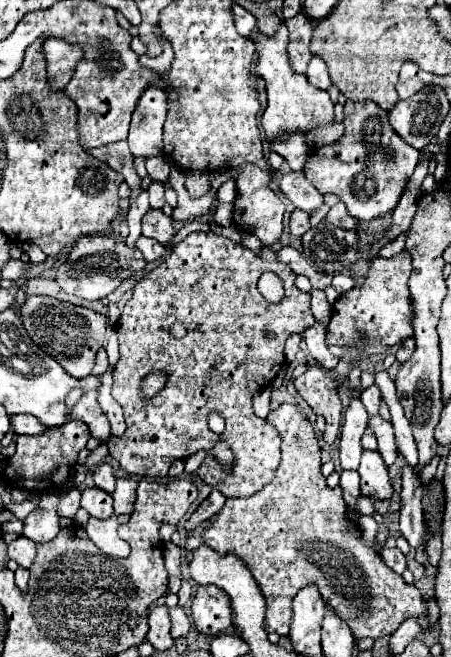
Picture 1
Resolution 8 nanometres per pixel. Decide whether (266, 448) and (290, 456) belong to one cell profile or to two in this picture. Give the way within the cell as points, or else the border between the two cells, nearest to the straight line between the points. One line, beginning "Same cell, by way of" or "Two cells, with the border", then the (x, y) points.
Two cells, with the border (262, 489), (263, 486), (266, 486), (275, 477), (280, 460), (281, 445), (278, 430), (270, 422), (267, 422), (266, 417)

